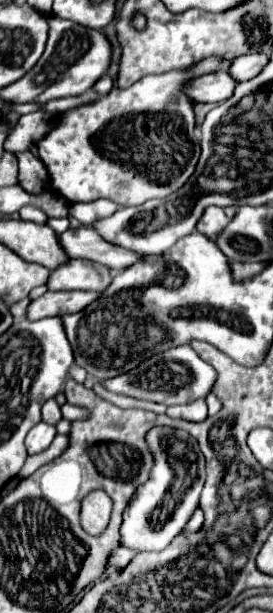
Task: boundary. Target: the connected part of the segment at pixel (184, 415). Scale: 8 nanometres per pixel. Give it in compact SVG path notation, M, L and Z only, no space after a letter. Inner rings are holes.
M192 401L188 405L172 405L166 411L168 417L176 417L176 419L184 419L184 421L192 421L192 423L200 423L208 417L208 407L206 401Z

